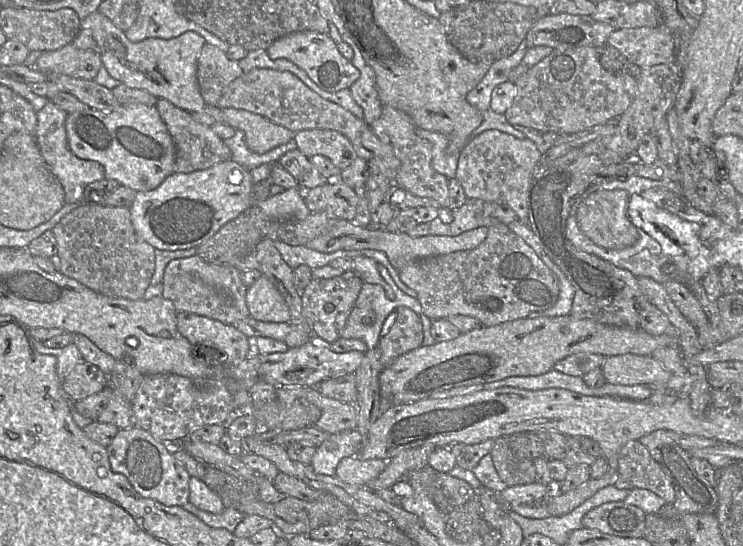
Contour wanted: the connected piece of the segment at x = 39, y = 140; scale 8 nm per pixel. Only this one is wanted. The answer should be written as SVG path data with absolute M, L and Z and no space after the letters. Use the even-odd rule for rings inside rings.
M49 101L37 113L37 127L34 137L43 158L64 189L65 202L70 204L79 202L83 197L85 187L94 181L103 180L105 173L101 164L80 159L69 149L65 129L67 115L65 111Z

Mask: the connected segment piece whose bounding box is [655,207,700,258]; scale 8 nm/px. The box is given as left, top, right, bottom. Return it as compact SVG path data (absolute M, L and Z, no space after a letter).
M659 207L656 211L655 223L669 238L682 247L689 257L696 257L696 250L699 251L700 246L697 223L685 221L678 215Z

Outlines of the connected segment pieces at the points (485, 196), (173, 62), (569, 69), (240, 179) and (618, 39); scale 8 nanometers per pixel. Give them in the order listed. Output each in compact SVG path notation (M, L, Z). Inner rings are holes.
M497 129L485 130L470 138L461 149L455 177L467 198L507 204L528 225L528 190L541 155L530 139L518 139Z
M99 11L89 14L82 26L88 27L96 41L96 51L110 76L130 88L142 89L158 99L166 99L190 113L201 112L205 101L197 81L197 60L205 39L194 31L171 38L147 38L140 42L129 41L124 32Z
M584 46L566 50L553 49L553 51L545 58L543 58L540 62L529 67L529 69L523 75L521 75L514 83L517 88L515 97L512 101L511 106L506 110L506 112L504 112L507 121L511 125L523 125L534 128L539 131L553 132L558 135L567 135L580 132L598 124L617 120L630 107L636 97L638 90L638 81L630 73L614 74L606 71L599 62L596 47L592 46Z
M233 160L191 173L173 173L157 188L137 192L129 208L138 235L158 250L196 248L251 204L254 182L250 171Z
M662 24L655 28L616 29L609 36L607 43L618 49L629 63L641 68L675 60L673 34Z

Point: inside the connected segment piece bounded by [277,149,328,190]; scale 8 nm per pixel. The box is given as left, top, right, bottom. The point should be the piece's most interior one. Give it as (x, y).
(308, 177)

